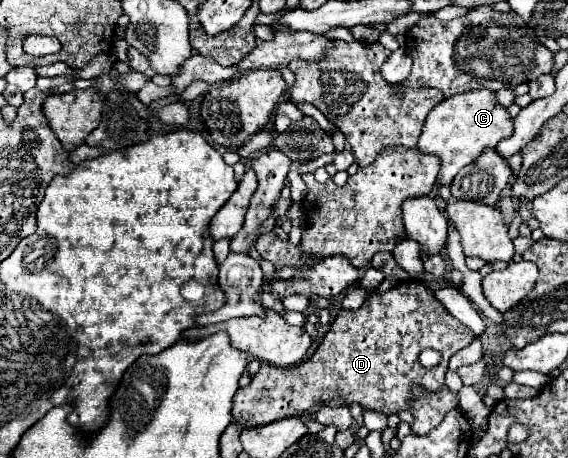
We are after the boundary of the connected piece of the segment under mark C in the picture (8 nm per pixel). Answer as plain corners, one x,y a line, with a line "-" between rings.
473,90
445,98
429,112
417,148
421,152
437,154
441,158
439,182
449,186
463,166
471,164
485,148
493,148
501,138
509,138
513,130
513,118
507,108
497,102
495,92

